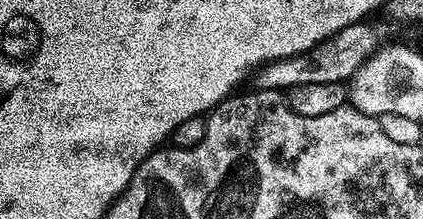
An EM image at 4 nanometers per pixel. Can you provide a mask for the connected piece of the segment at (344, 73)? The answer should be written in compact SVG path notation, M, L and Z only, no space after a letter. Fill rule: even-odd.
M367 20L354 23L350 27L342 27L321 45L316 45L309 53L298 57L287 57L282 61L272 61L255 74L254 83L256 89L278 89L287 91L298 87L302 83L345 83L351 82L359 69L371 60L378 50L376 43L376 29Z

